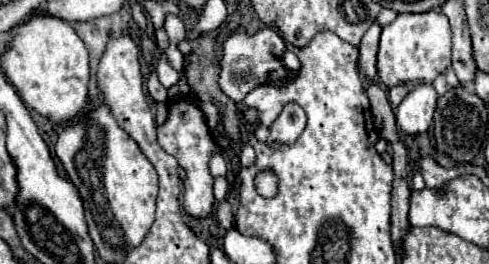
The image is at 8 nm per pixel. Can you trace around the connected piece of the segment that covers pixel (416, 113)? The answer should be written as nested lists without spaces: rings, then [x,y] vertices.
[[[416,85],[396,109],[398,127],[408,133],[426,133],[432,127],[432,115],[436,111],[438,93],[430,85]]]

